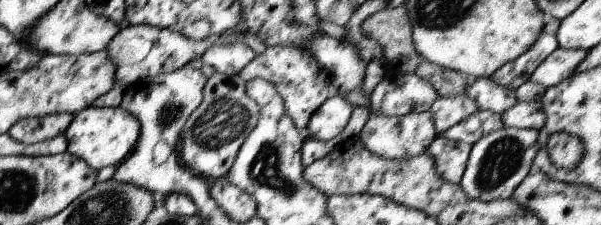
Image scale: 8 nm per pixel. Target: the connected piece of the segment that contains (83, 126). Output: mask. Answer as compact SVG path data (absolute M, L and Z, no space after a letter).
M86 107L79 110L64 130L66 152L78 157L95 171L104 166L116 166L132 150L139 138L139 122L129 112L118 107Z

